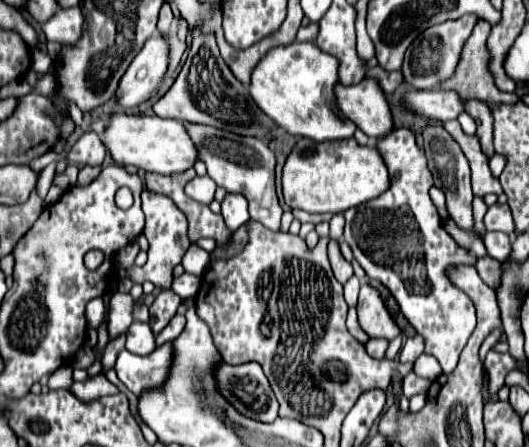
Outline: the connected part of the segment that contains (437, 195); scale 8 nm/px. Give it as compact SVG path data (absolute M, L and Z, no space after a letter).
M433 186L433 188L429 190L429 196L431 196L431 200L433 200L433 204L435 205L441 219L448 219L449 215L446 209L446 198L443 190Z

